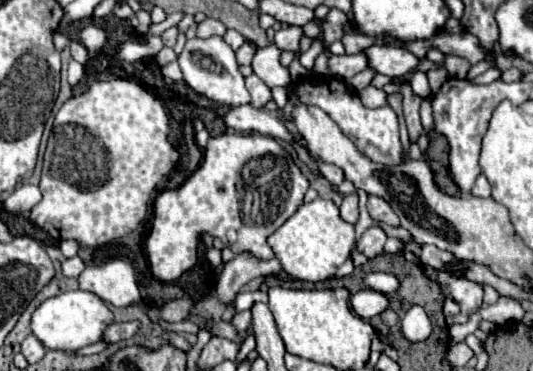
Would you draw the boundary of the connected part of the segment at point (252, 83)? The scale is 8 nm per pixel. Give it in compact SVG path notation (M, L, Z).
M252 74L252 76L246 78L246 88L248 88L248 92L252 96L252 104L256 108L264 108L270 102L270 98L272 98L270 88L256 74Z

